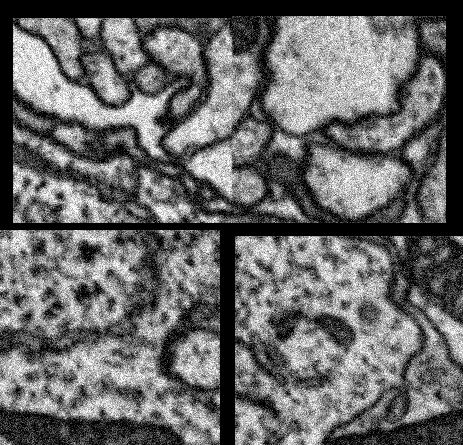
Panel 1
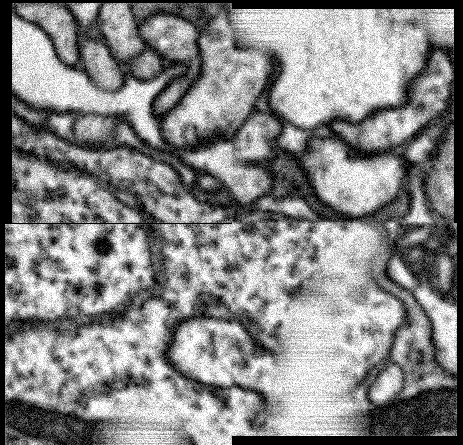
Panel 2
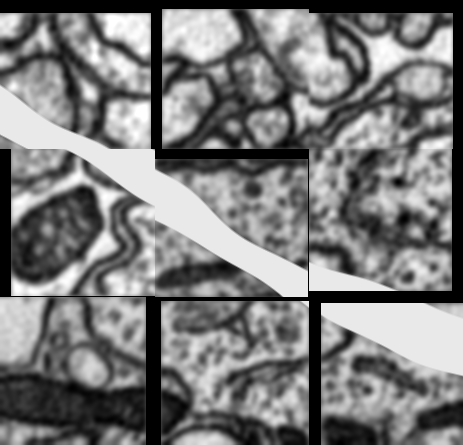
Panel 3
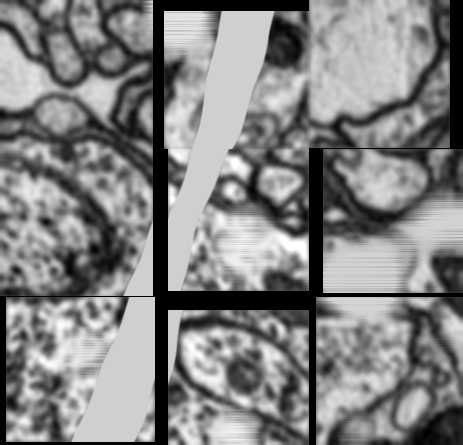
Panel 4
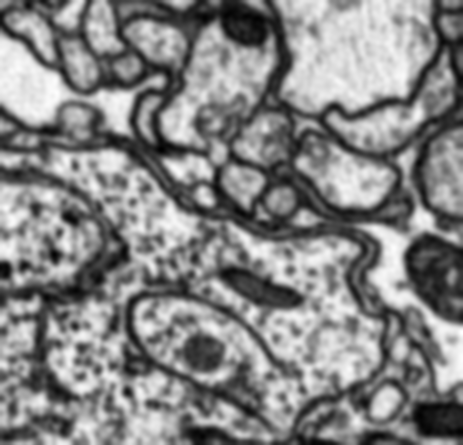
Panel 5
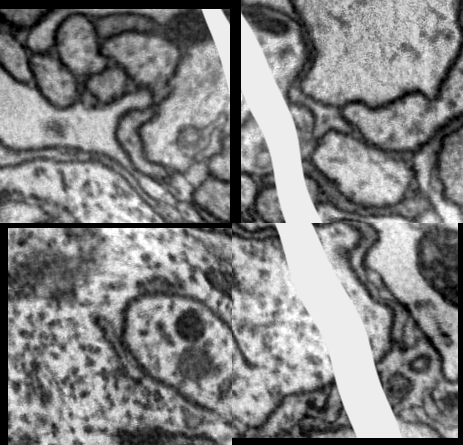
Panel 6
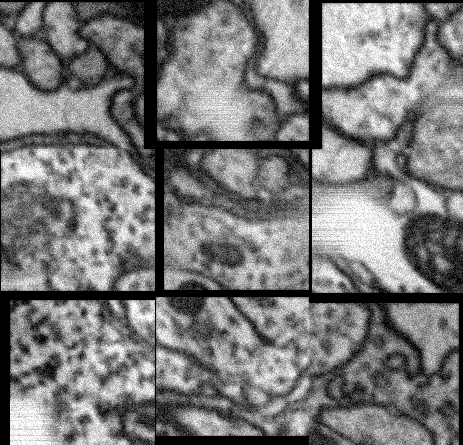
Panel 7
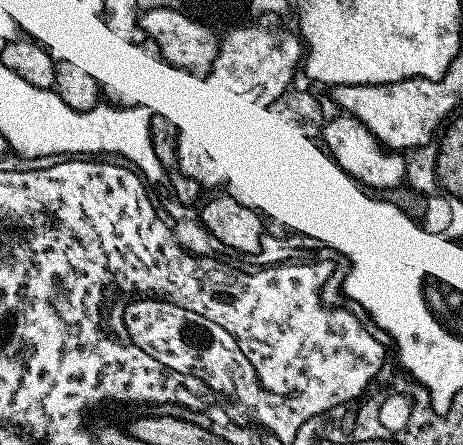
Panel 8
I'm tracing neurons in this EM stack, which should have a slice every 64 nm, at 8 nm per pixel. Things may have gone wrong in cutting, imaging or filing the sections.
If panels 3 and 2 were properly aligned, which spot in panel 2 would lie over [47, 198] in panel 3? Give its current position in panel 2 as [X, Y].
[452, 228]

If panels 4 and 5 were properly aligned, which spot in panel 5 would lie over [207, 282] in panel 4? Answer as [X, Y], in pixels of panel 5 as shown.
[179, 283]

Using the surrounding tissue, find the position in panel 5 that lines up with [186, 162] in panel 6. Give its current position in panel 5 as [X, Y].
[208, 145]

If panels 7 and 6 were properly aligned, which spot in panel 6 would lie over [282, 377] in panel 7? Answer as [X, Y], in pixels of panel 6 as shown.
[254, 404]

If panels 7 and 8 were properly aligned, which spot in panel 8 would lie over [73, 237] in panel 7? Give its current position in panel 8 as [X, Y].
[93, 258]

